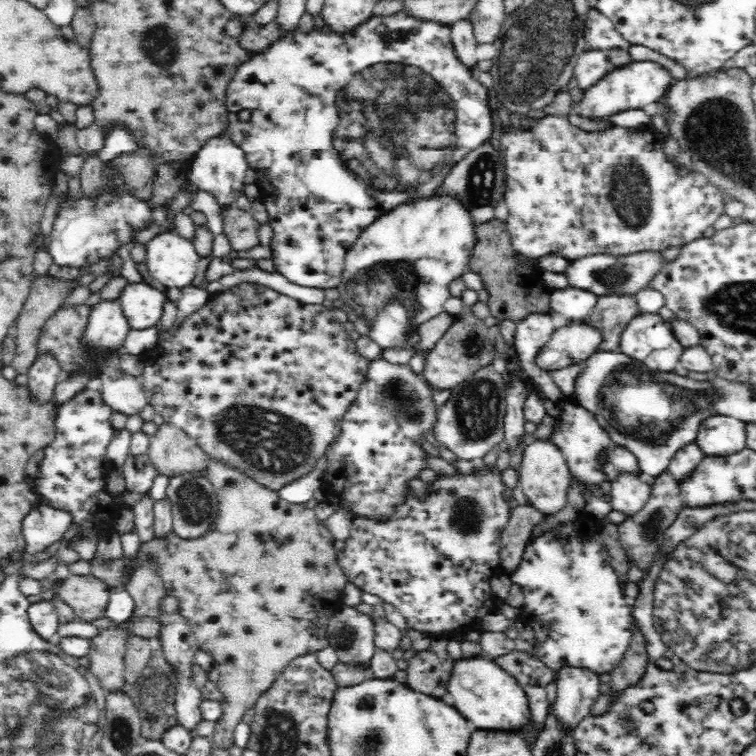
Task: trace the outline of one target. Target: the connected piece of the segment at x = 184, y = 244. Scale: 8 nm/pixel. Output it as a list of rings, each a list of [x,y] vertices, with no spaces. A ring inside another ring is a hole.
[[[175,231],[162,232],[145,245],[149,276],[168,289],[192,283],[201,256],[191,240],[182,238]]]

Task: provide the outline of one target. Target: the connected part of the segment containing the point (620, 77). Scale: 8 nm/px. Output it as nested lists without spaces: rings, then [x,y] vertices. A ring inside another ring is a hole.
[[[652,60],[632,61],[628,66],[616,67],[594,86],[584,91],[576,106],[576,114],[586,120],[606,119],[626,110],[642,109],[651,103],[658,103],[672,75],[662,64]]]

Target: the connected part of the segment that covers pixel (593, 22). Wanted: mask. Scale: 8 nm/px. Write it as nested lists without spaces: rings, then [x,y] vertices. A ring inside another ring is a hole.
[[[597,10],[586,14],[584,40],[590,49],[608,51],[616,48],[628,49],[631,45],[615,29],[612,21]]]

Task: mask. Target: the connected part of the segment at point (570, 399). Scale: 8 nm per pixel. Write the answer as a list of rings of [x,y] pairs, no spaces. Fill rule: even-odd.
[[[583,362],[572,363],[570,366],[548,371],[548,375],[552,378],[553,384],[557,386],[559,394],[562,394],[562,398],[560,398],[560,402],[556,402],[556,408],[560,410],[560,414],[554,416],[552,413],[558,424],[554,424],[552,434],[548,436],[547,440],[563,454],[570,481],[572,484],[580,486],[581,493],[586,496],[586,492],[590,494],[594,486],[598,486],[602,482],[612,482],[620,474],[633,474],[633,476],[640,477],[642,472],[636,455],[620,443],[616,443],[608,430],[600,425],[596,415],[578,401],[576,383],[579,382],[583,372]],[[600,456],[604,456],[604,462],[600,462]]]

